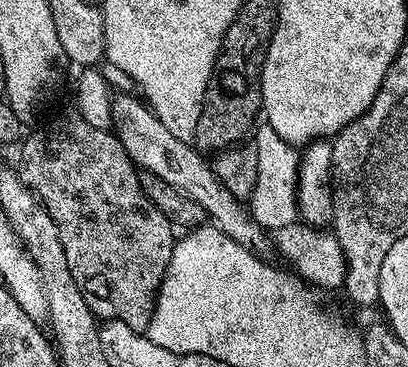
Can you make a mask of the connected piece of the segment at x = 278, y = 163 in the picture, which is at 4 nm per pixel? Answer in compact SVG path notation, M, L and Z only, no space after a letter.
M267 123L259 124L254 131L252 143L258 155L256 187L249 197L248 210L255 221L268 231L284 228L297 220L299 152Z

